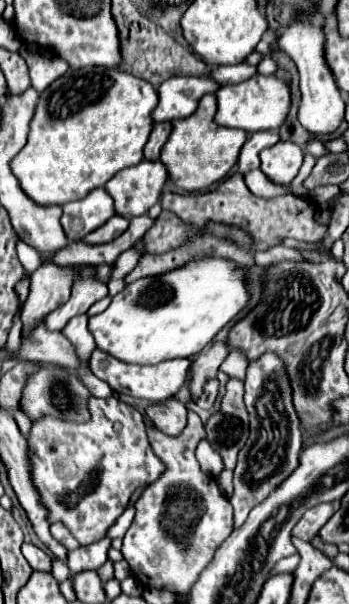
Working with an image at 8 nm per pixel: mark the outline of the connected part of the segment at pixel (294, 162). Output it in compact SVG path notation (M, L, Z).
M278 141L260 153L262 173L276 185L288 185L300 171L304 151L292 141Z

